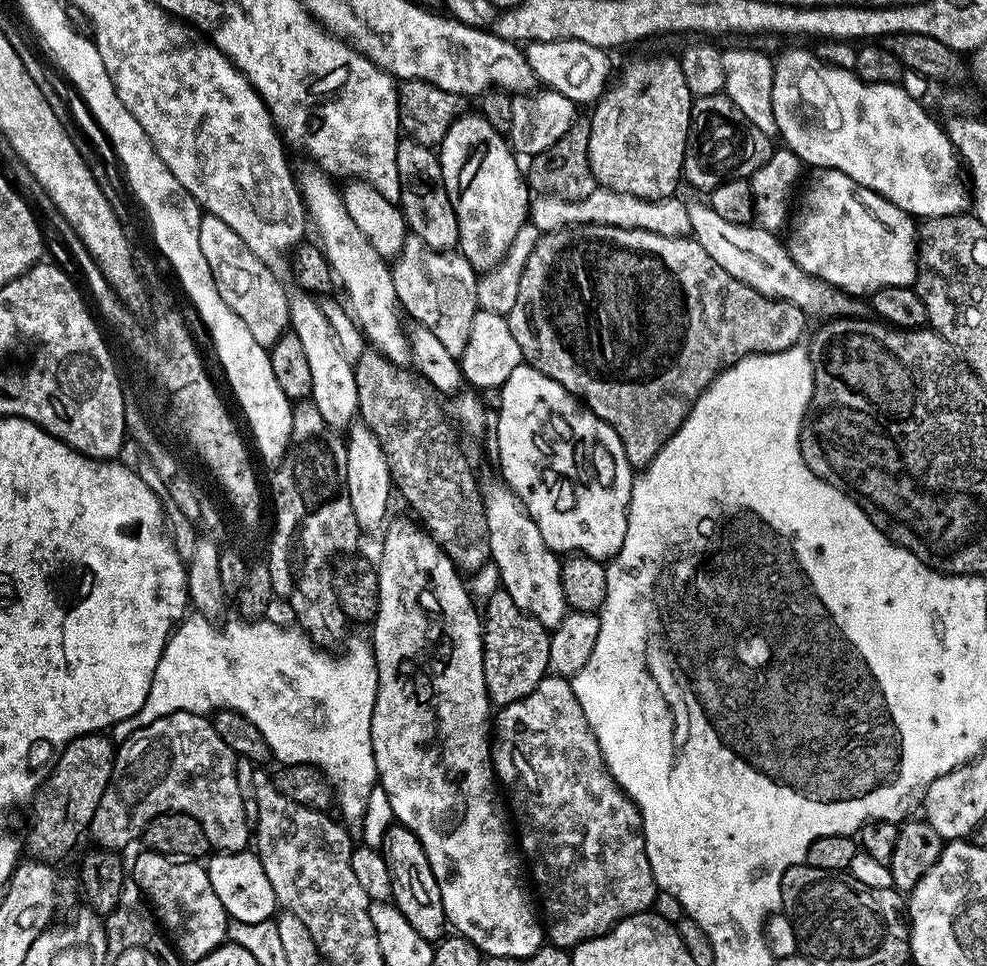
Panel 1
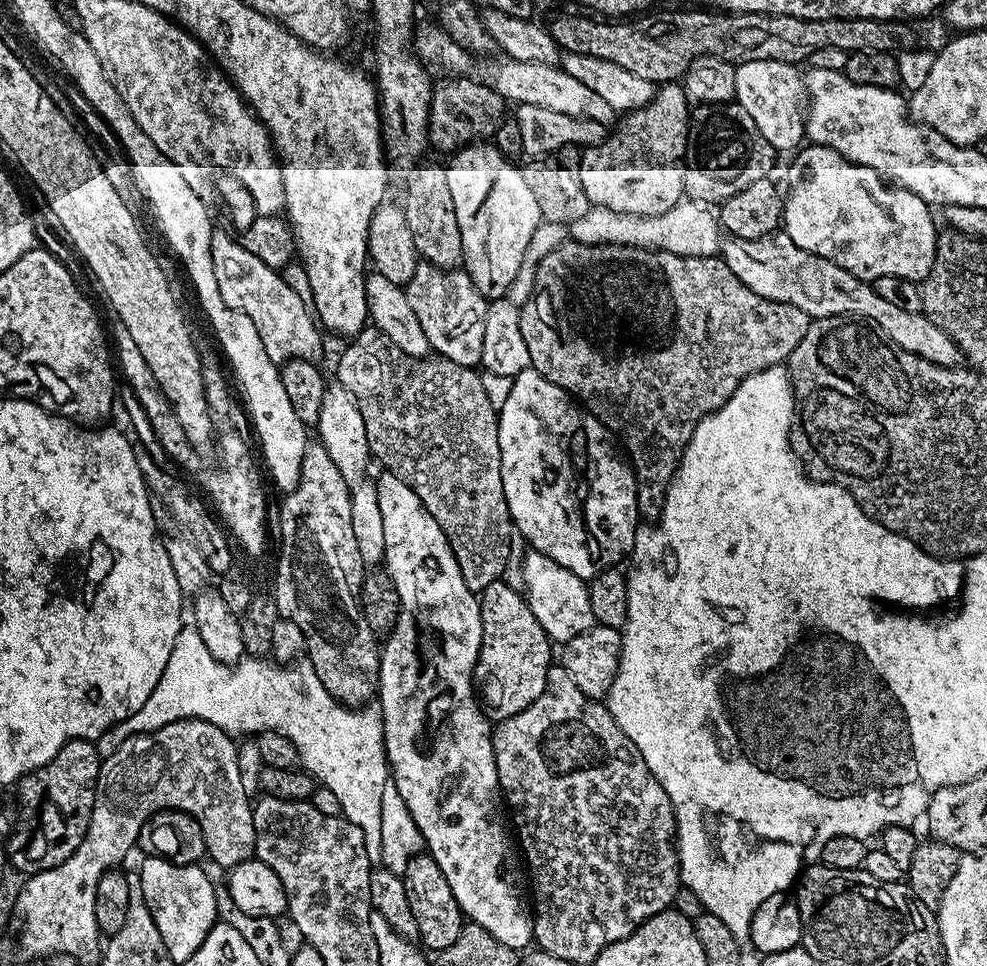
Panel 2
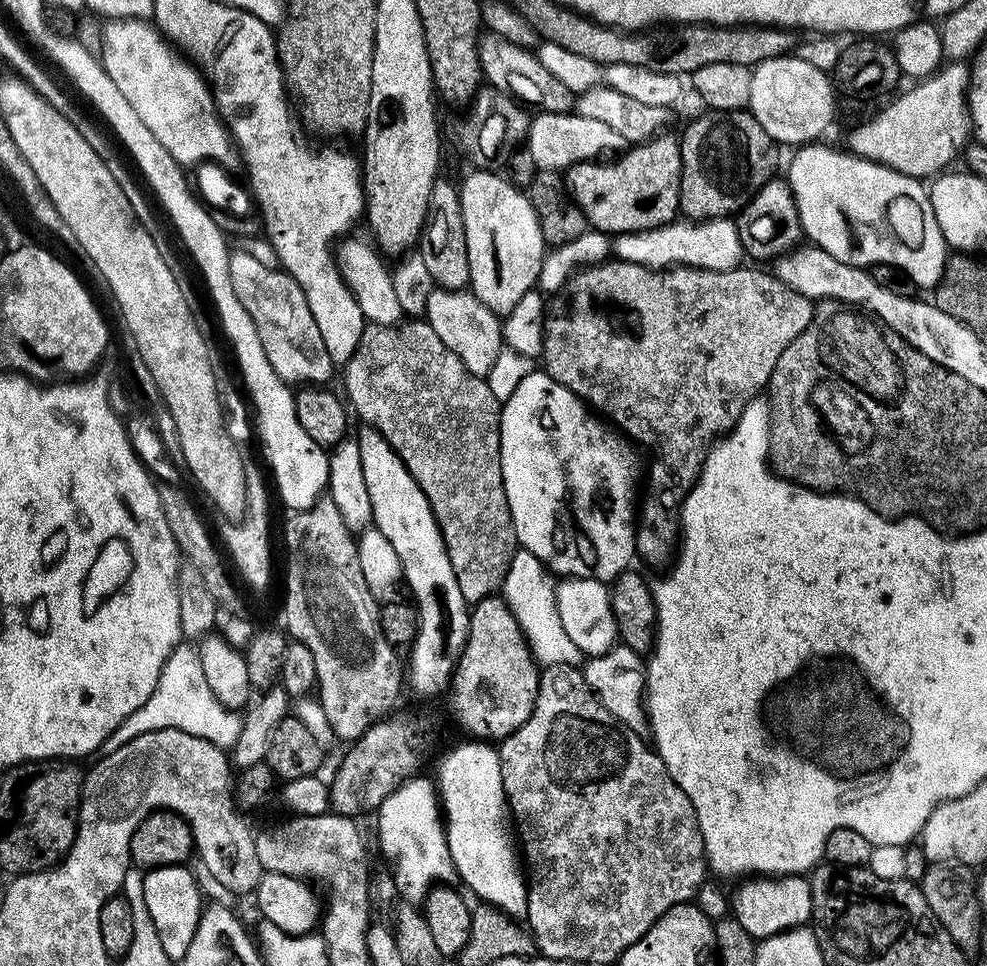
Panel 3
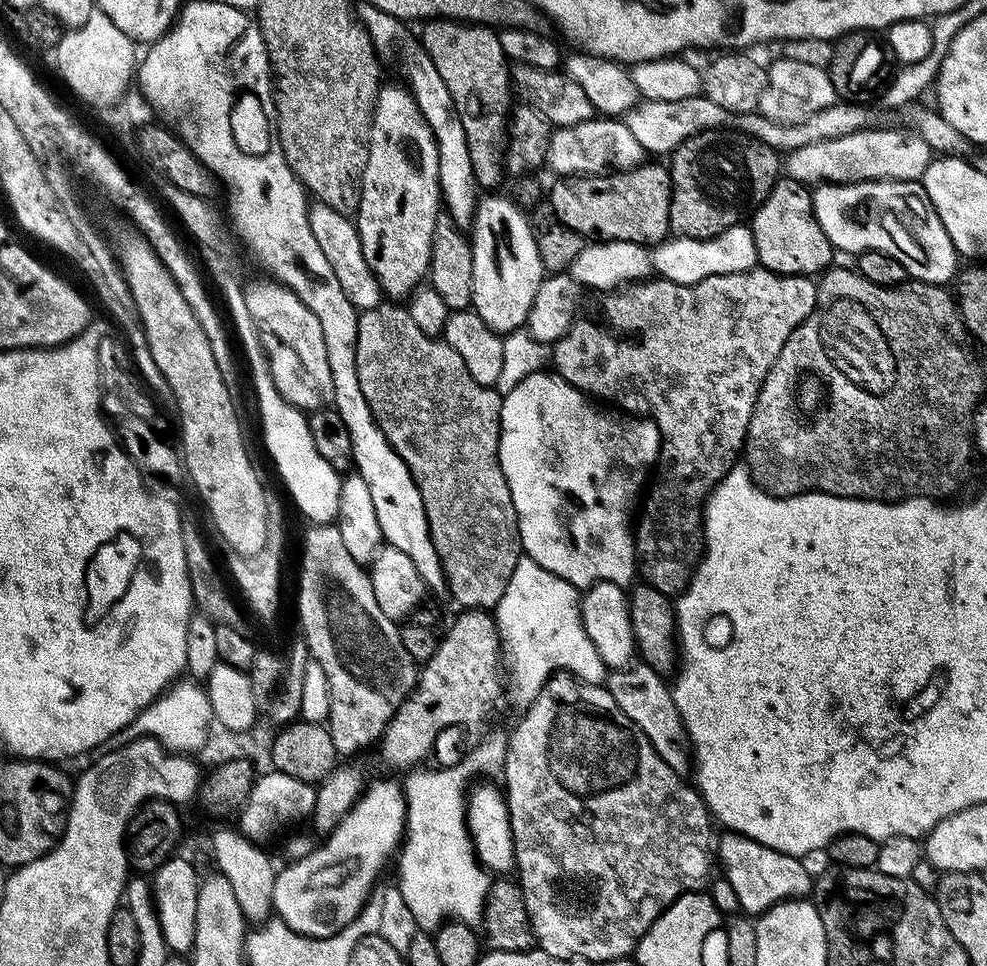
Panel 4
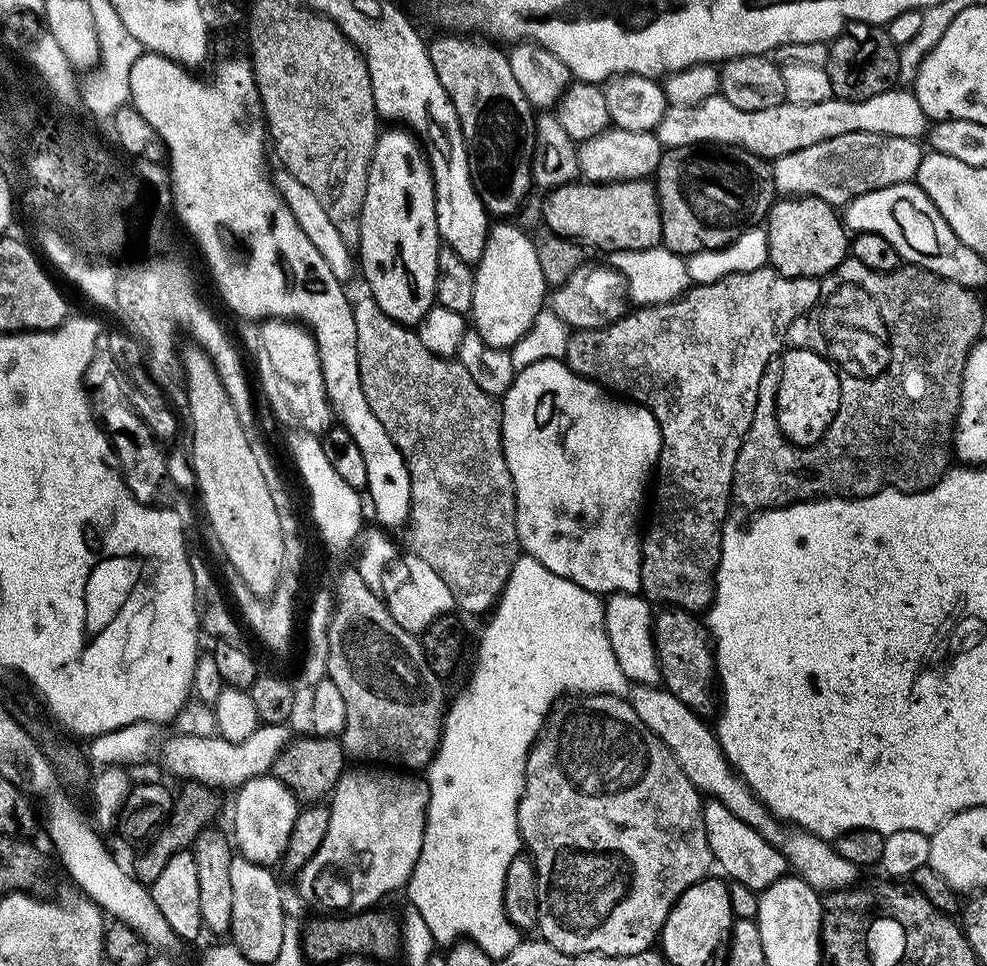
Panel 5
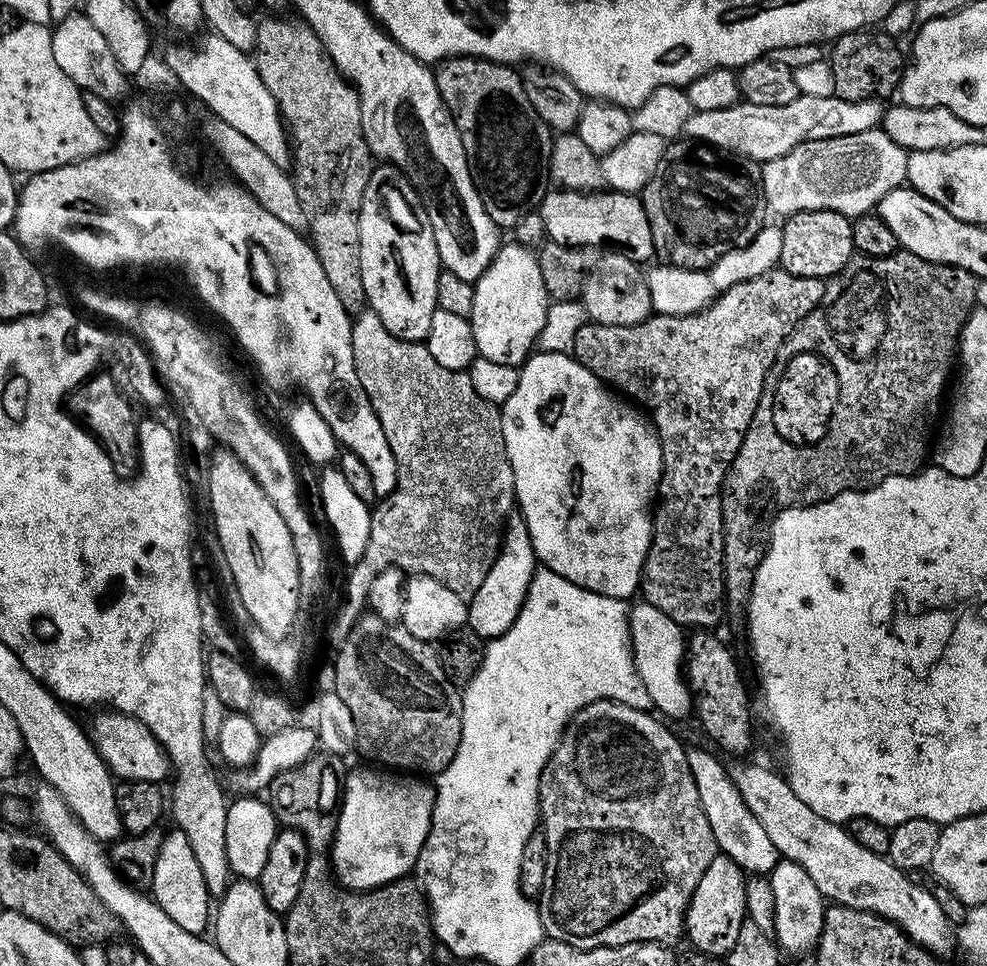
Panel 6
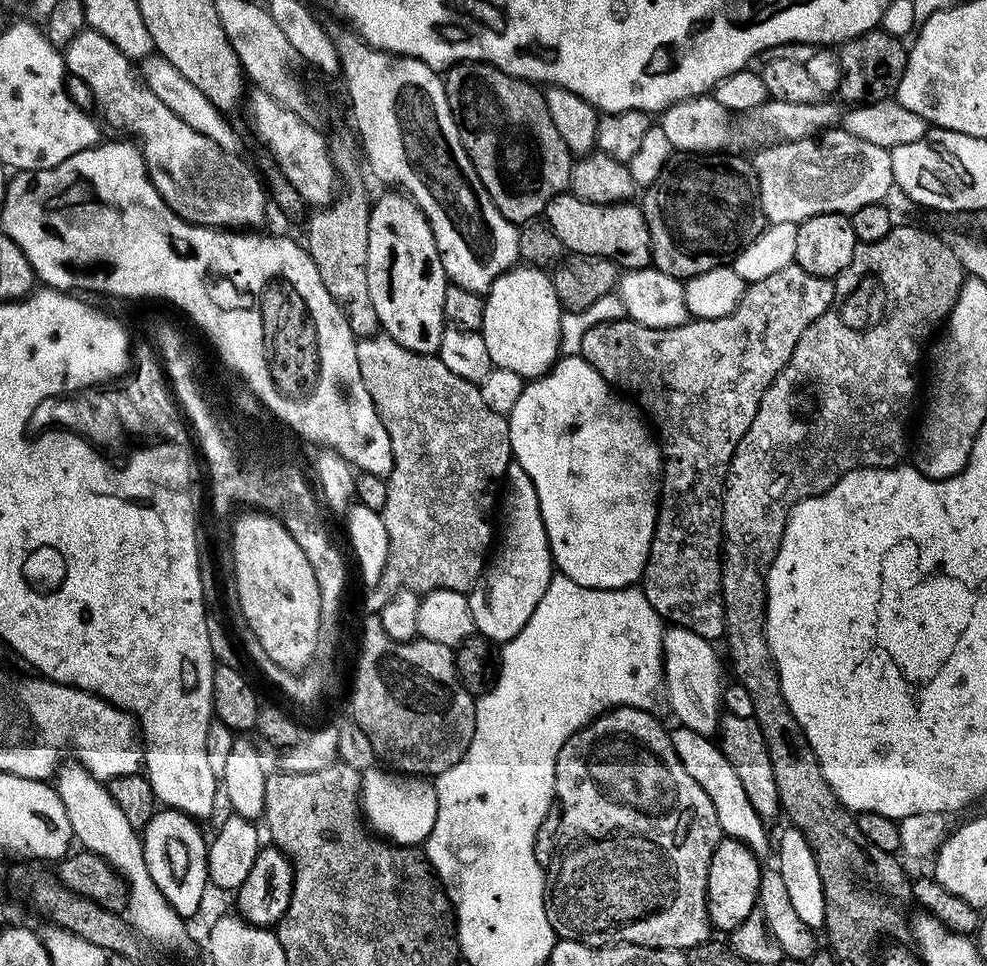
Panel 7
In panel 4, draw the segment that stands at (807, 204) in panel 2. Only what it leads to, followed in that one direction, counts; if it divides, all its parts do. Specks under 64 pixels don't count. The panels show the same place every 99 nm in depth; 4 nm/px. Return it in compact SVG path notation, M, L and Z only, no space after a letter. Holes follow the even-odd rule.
M914 180L823 183L813 191L812 205L823 233L837 251L859 254L872 249L890 254L905 266L911 279L928 284L949 285L959 271L959 252L924 193L923 183Z

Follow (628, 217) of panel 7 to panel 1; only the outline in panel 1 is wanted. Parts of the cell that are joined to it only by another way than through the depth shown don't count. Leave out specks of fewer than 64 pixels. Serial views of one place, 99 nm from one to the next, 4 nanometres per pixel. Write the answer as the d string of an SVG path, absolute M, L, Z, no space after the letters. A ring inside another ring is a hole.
M675 55L636 56L625 62L618 76L619 72L596 101L596 113L590 117L588 157L597 185L607 186L615 192L628 192L642 200L660 201L675 197L678 192L676 187L682 184L688 133L692 131L694 99L690 86L686 86L679 59Z

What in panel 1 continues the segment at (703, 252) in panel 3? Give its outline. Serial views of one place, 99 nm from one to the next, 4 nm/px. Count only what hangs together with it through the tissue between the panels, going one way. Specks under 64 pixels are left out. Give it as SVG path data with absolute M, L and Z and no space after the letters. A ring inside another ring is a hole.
M598 188L594 194L588 195L582 200L564 200L557 196L547 194L535 195L529 203L529 221L536 226L539 233L553 232L556 229L572 227L576 224L600 224L614 225L616 228L646 229L647 232L662 234L664 237L688 236L692 227L690 226L690 211L685 207L679 197L668 197L665 200L650 201L638 199L636 195L628 192L615 192L609 188Z

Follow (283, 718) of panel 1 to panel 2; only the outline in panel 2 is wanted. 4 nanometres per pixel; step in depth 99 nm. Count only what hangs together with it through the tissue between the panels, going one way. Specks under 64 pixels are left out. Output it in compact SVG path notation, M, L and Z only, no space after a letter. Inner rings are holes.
M181 627L174 642L174 650L170 650L170 662L166 662L166 670L162 670L162 678L158 678L158 686L154 686L154 694L142 702L142 710L103 732L100 739L95 741L96 749L101 758L109 756L129 736L153 732L185 718L205 720L229 734L277 732L290 738L298 750L299 763L304 770L337 795L341 815L362 830L367 858L373 867L383 865L392 872L403 874L413 856L424 848L424 838L413 822L402 794L398 794L395 787L389 786L390 769L385 754L384 720L379 703L370 702L358 709L344 707L329 694L326 686L322 686L311 662L292 662L285 666L268 658L245 658L235 666L223 664L214 658L214 654L210 654L210 650L206 650L206 642L202 642L195 627Z

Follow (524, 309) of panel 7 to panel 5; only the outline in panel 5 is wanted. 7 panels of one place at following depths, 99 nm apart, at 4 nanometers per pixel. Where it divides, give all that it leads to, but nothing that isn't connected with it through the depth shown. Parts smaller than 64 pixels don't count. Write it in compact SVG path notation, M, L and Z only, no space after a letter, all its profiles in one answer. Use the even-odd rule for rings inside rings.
M496 222L488 229L482 258L475 265L474 306L470 320L490 346L511 349L531 328L535 316L545 307L546 285L531 235L512 222Z

